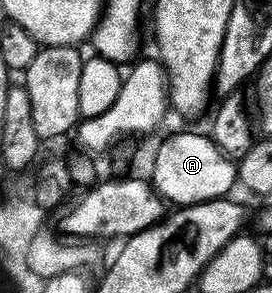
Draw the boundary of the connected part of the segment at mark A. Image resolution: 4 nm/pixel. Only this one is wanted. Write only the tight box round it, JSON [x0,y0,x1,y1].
[151,131,238,206]

